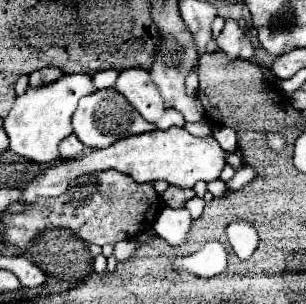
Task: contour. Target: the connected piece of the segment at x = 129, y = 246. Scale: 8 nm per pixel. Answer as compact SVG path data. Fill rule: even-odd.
M133 239L119 241L119 243L115 243L115 251L113 251L113 255L115 255L119 261L123 261L123 259L127 259L127 257L135 251L135 247L137 247L137 243L135 243Z

